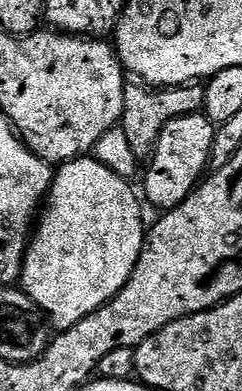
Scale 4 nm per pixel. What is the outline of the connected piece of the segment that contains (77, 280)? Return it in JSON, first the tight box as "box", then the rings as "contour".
{"box":[20,155,148,330],"contour":[[[93,155],[57,166],[50,195],[26,246],[26,260],[22,263],[20,274],[21,288],[42,308],[55,330],[72,327],[80,319],[92,315],[102,305],[107,305],[122,290],[124,283],[128,283],[140,259],[148,228],[147,222],[142,222],[143,202],[140,197],[138,202],[130,185],[133,184],[127,178],[100,163]]]}

